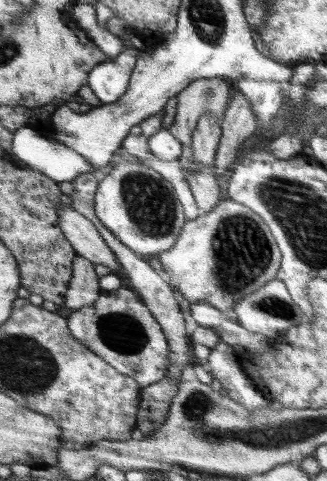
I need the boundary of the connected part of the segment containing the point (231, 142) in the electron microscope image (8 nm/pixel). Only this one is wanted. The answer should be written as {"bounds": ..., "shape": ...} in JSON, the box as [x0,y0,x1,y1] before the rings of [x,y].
{"bounds":[212,88,258,176],"shape":[[[233,88],[230,104],[220,119],[221,138],[212,167],[216,176],[224,175],[234,166],[240,145],[258,129],[256,114],[250,102],[244,93]]]}

